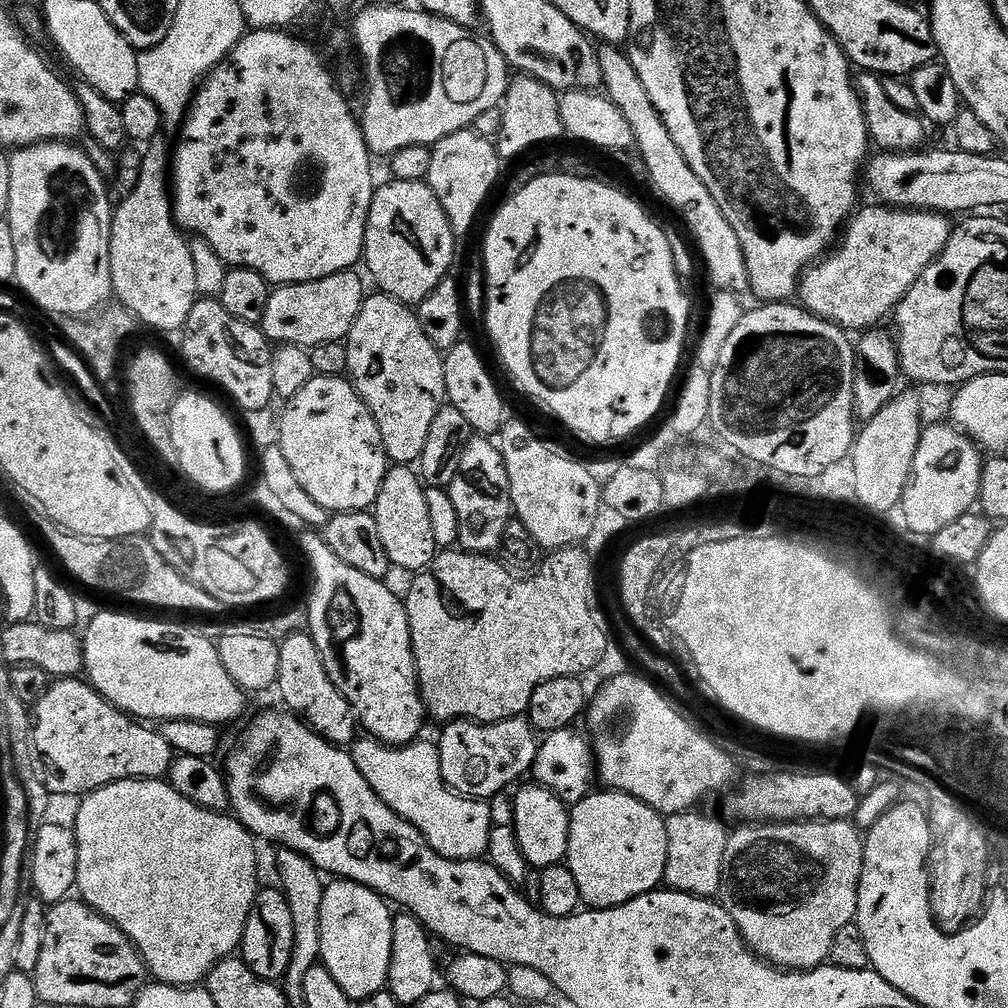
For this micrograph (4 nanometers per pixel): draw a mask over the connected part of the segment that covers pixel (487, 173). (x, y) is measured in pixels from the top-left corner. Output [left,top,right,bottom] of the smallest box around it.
[426,130,500,238]

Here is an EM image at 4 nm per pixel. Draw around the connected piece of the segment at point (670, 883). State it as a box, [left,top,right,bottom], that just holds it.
[664,810,729,898]

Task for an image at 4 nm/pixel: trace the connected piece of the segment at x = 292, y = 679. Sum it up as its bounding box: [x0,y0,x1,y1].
[278,632,358,746]

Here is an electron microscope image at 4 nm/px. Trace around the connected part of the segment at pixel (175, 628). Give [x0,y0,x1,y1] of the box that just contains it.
[82,612,246,726]

